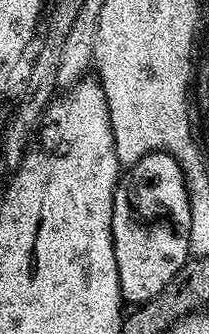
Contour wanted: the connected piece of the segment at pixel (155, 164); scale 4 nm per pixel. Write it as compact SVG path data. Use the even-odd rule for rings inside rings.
M153 152L121 175L114 194L112 237L120 294L132 306L153 300L190 259L188 181L174 157Z

